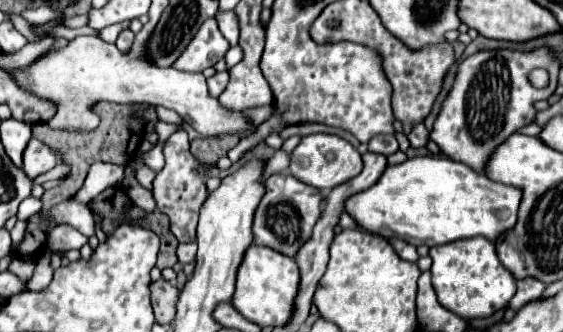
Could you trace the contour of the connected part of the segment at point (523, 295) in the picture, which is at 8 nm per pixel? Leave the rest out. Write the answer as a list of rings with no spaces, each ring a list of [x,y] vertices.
[[[530,277],[530,279],[520,279],[520,281],[518,281],[518,291],[516,291],[516,295],[512,297],[512,301],[508,303],[508,307],[510,307],[510,309],[520,309],[520,307],[526,305],[528,301],[538,299],[538,297],[544,293],[544,289],[546,289],[546,285],[544,285],[540,279],[534,279],[534,277]]]

